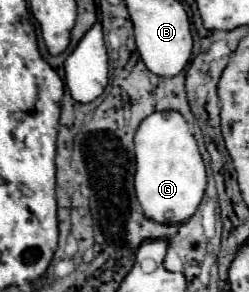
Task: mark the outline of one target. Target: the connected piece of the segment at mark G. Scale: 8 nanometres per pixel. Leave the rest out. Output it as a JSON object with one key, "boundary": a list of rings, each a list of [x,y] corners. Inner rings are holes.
{"boundary":[[[175,110],[149,114],[135,134],[135,192],[143,214],[155,222],[185,222],[191,218],[205,194],[207,174],[203,156],[187,120]]]}

